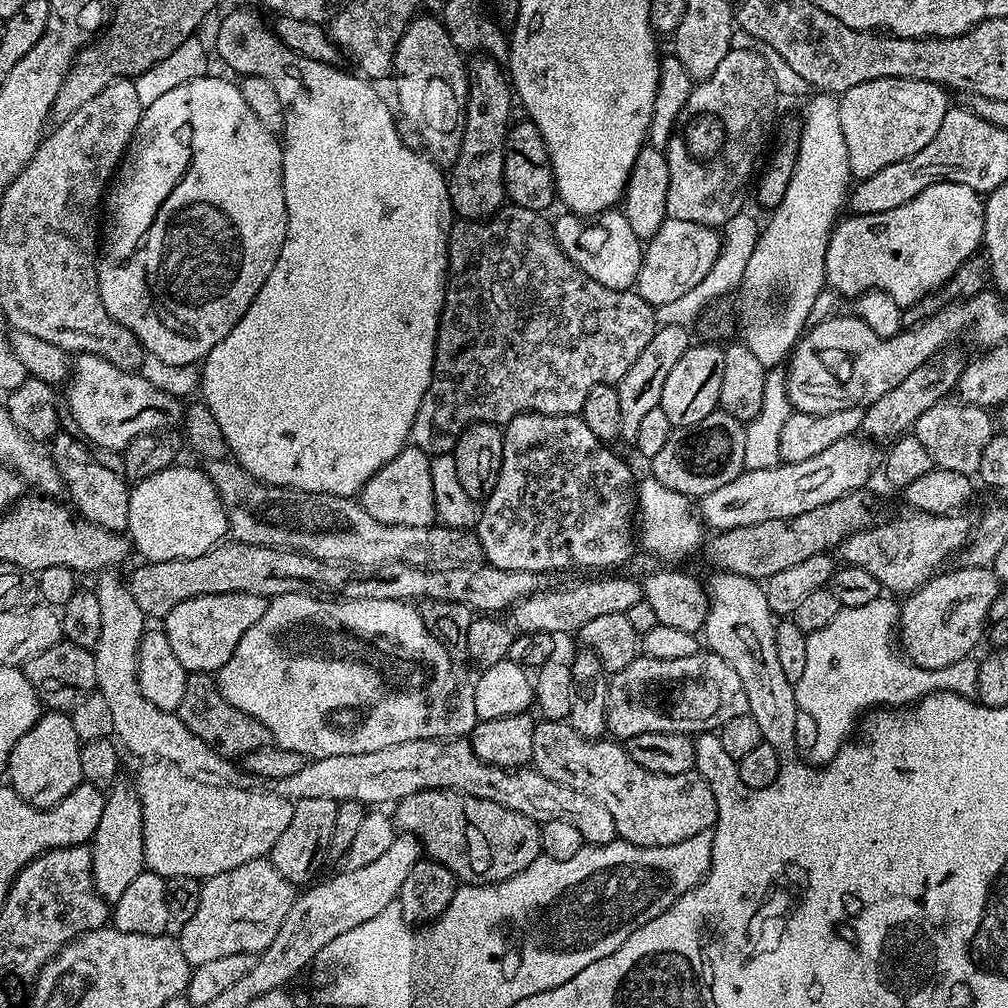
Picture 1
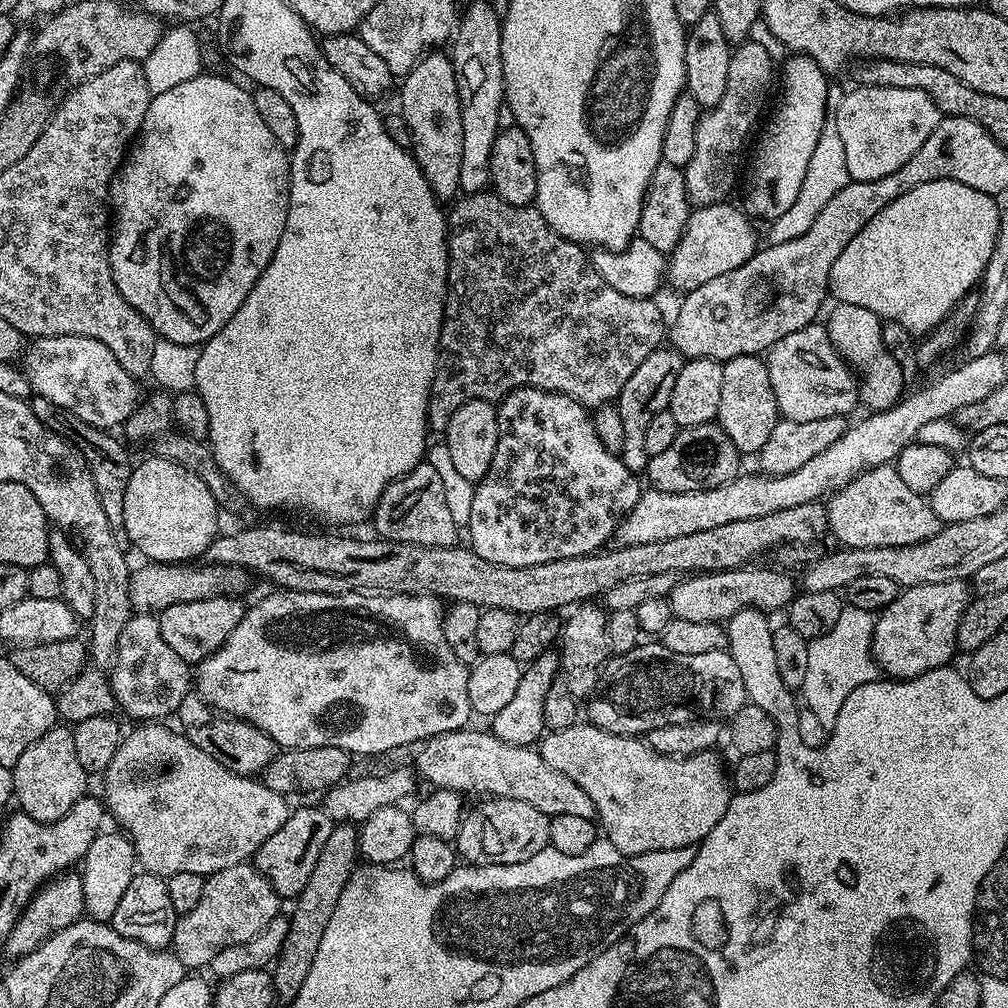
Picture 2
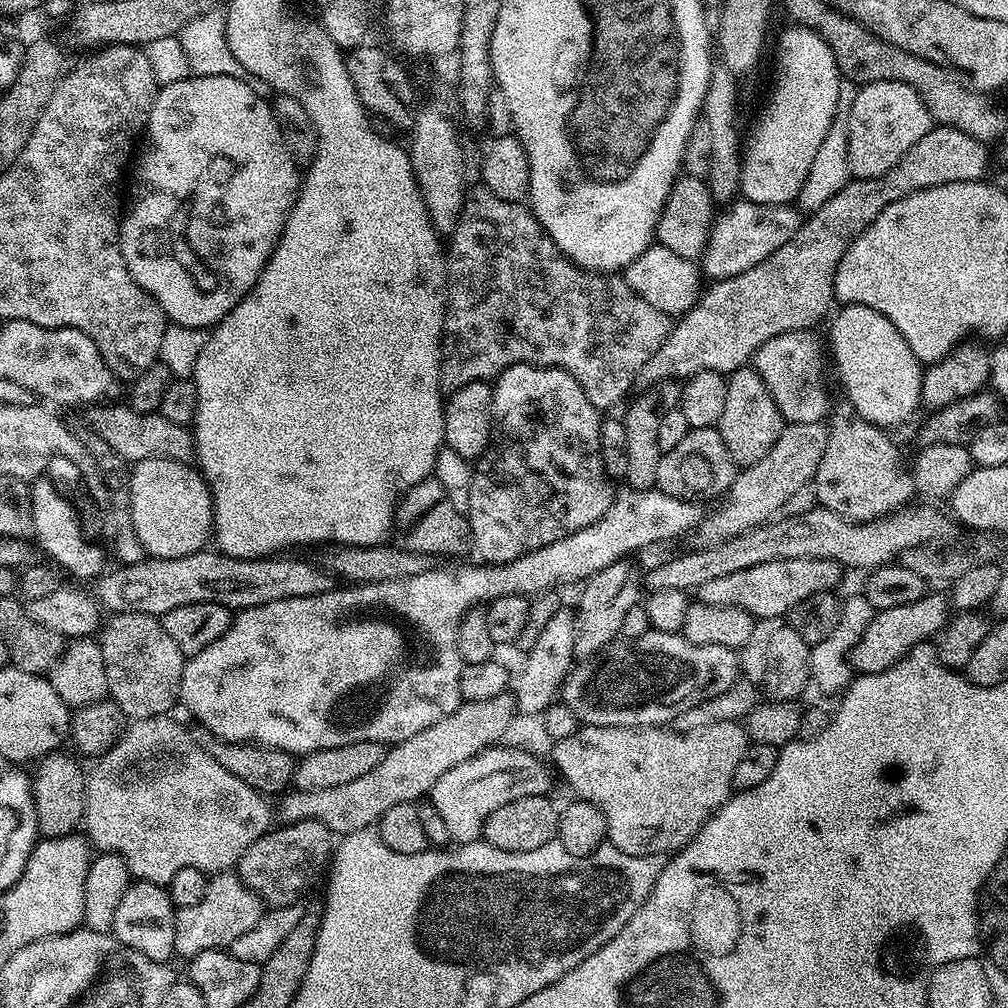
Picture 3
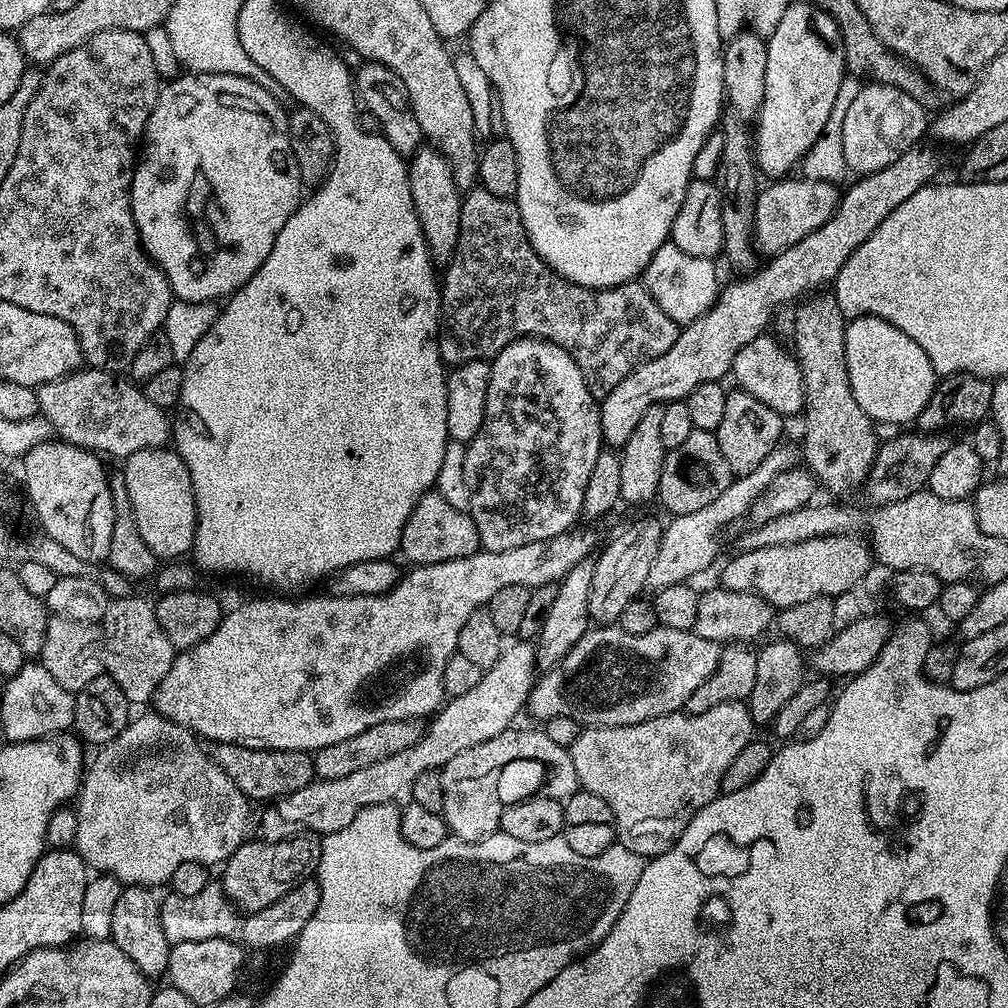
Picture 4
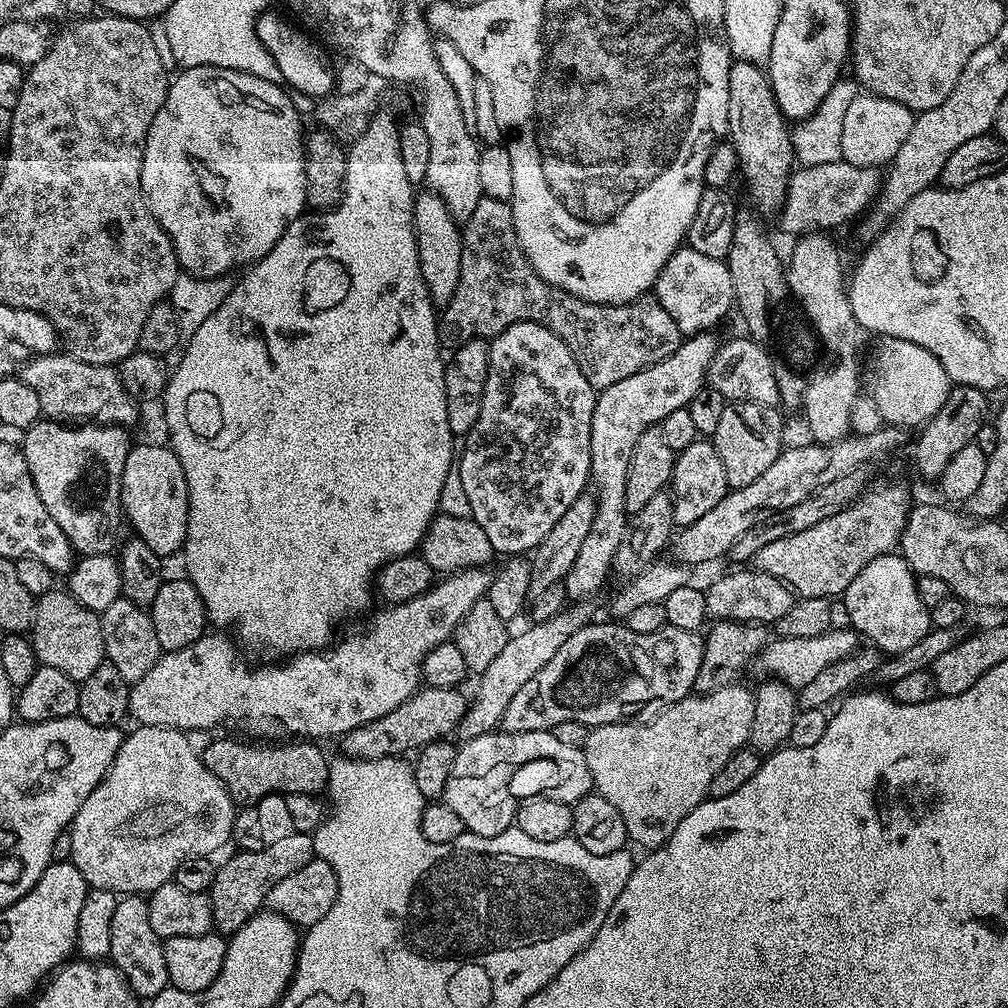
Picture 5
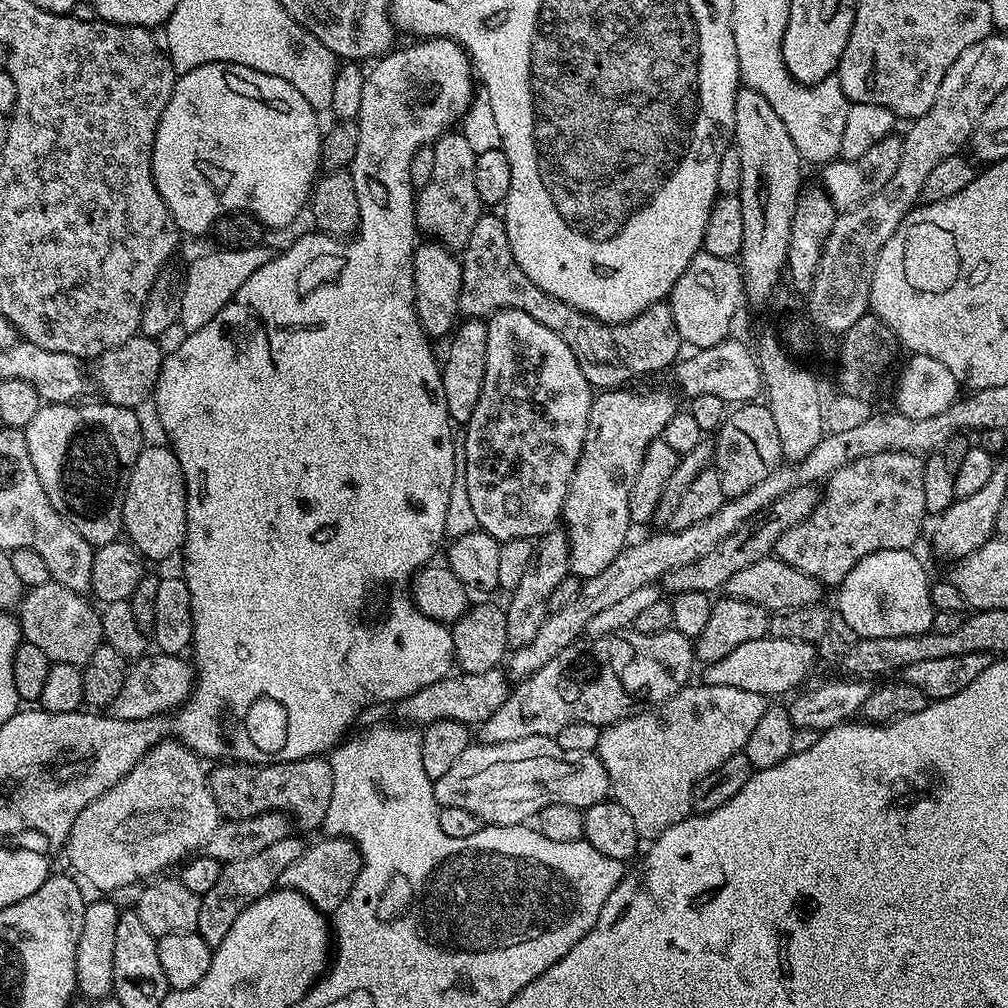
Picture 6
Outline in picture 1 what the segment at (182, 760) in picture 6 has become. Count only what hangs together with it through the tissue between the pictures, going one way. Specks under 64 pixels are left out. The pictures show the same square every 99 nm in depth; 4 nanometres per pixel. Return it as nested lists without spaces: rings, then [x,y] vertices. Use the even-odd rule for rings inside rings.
[[[152,760],[144,762],[140,768],[140,773],[134,779],[134,787],[138,798],[142,802],[142,830],[144,831],[144,862],[149,872],[157,872],[158,875],[165,878],[173,876],[189,876],[198,881],[203,881],[210,876],[217,876],[226,870],[234,870],[234,866],[242,866],[242,862],[250,862],[251,860],[259,860],[267,857],[272,851],[274,842],[278,842],[278,837],[282,834],[282,830],[286,830],[286,826],[290,826],[290,818],[294,807],[293,801],[282,798],[275,790],[268,792],[255,792],[252,788],[228,788],[225,792],[219,792],[212,784],[203,784],[203,779],[197,778],[195,775],[189,774],[183,768],[179,768],[176,764],[168,764],[165,760]]]

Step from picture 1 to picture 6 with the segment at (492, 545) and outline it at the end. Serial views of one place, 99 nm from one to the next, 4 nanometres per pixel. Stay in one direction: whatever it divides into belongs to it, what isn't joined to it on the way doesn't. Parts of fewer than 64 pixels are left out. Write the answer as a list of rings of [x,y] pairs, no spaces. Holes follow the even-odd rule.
[[[503,308],[487,317],[488,333],[486,334],[486,378],[482,382],[482,394],[478,394],[478,406],[474,406],[474,414],[470,414],[468,423],[463,429],[462,458],[466,462],[466,494],[470,498],[470,506],[474,509],[474,518],[479,531],[490,534],[498,541],[530,540],[535,541],[546,533],[553,531],[561,519],[564,503],[568,497],[568,488],[572,484],[572,475],[576,469],[578,458],[582,454],[582,446],[588,429],[588,415],[594,389],[586,382],[586,374],[578,366],[574,354],[570,354],[570,346],[554,334],[554,330],[546,330],[542,322],[530,318],[530,314],[522,314],[522,310]]]

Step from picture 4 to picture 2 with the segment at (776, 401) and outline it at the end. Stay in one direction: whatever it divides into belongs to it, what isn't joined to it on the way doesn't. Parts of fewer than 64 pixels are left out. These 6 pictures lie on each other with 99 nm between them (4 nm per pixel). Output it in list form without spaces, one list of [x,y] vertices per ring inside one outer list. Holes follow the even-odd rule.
[[[813,322],[802,330],[794,330],[794,334],[786,334],[786,338],[768,349],[766,359],[770,370],[770,386],[774,386],[774,398],[785,420],[814,422],[814,418],[847,417],[848,412],[854,411],[861,403],[857,373],[834,347],[823,323]]]

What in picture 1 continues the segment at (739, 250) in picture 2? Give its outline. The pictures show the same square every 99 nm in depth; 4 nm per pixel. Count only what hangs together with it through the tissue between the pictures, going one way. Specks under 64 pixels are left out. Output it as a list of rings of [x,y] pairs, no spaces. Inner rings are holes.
[[[671,218],[665,220],[658,234],[654,234],[652,239],[647,241],[642,266],[638,270],[634,285],[635,291],[654,306],[682,298],[710,272],[720,254],[721,243],[721,233],[705,224]]]

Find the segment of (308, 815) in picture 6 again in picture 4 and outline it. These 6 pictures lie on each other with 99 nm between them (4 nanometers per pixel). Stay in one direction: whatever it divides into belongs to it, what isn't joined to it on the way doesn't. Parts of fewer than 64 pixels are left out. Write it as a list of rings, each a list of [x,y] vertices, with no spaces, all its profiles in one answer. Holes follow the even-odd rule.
[[[213,743],[210,748],[212,761],[221,768],[242,790],[249,801],[272,802],[275,796],[291,797],[293,792],[307,788],[313,783],[316,771],[312,756],[298,750],[274,750],[273,748],[248,748],[245,744]]]

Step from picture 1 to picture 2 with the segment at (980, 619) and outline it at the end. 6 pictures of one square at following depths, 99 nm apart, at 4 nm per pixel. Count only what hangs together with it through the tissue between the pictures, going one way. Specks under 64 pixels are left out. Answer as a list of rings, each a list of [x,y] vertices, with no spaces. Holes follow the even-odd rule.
[[[963,580],[954,582],[930,582],[922,586],[906,588],[876,616],[876,626],[872,635],[872,656],[876,667],[885,677],[893,680],[909,680],[915,676],[926,674],[935,668],[951,665],[952,655],[957,655],[956,639],[958,626],[962,622],[962,614],[970,603],[970,588]]]

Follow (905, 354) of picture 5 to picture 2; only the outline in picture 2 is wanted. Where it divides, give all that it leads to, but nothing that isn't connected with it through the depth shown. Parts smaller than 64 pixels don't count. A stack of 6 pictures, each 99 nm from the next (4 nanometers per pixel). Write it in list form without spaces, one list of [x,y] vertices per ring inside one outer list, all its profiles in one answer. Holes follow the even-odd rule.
[[[838,302],[834,306],[826,319],[828,337],[841,356],[860,373],[858,387],[861,403],[871,411],[889,410],[901,399],[904,389],[902,390],[902,370],[891,349],[884,345],[880,317],[865,307],[850,303]]]

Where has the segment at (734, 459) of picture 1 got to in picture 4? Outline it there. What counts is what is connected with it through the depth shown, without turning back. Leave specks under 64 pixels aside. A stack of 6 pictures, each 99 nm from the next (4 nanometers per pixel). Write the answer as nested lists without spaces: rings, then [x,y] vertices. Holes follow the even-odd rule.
[[[696,430],[682,442],[682,446],[667,449],[662,466],[662,482],[658,493],[658,504],[672,516],[694,514],[694,510],[702,510],[702,506],[710,506],[726,486],[732,484],[734,477],[730,466],[726,466],[726,457],[722,454],[722,446],[718,446],[715,432]]]

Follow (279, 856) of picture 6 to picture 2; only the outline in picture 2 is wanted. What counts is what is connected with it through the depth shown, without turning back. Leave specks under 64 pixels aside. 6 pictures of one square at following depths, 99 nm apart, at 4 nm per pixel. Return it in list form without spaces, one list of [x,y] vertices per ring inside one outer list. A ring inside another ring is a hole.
[[[323,807],[300,808],[289,811],[286,822],[258,846],[254,863],[256,869],[270,882],[270,886],[281,898],[295,898],[299,896],[302,886],[310,879],[310,873],[314,870],[314,862],[318,862],[318,853],[322,851],[322,845],[326,838],[330,838],[330,830],[333,820]]]

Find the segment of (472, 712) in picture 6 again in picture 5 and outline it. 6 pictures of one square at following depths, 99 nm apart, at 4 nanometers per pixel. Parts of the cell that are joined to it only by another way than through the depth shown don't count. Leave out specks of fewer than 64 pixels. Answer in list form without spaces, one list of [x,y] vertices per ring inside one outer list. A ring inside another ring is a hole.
[[[421,687],[402,706],[394,706],[390,714],[382,714],[382,718],[374,718],[374,722],[366,722],[362,727],[350,730],[339,737],[340,752],[355,760],[377,760],[390,756],[403,757],[425,748],[430,742],[451,737],[459,729],[462,718],[468,713],[469,697],[460,693],[459,687],[434,688]]]

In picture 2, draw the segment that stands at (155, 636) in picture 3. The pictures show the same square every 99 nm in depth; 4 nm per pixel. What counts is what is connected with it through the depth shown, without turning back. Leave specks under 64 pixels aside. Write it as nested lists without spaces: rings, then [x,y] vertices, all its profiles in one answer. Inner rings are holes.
[[[134,614],[126,622],[122,638],[118,638],[110,679],[119,711],[133,716],[136,722],[160,722],[171,717],[194,684],[189,664],[170,650],[162,638],[160,621],[152,614]]]

